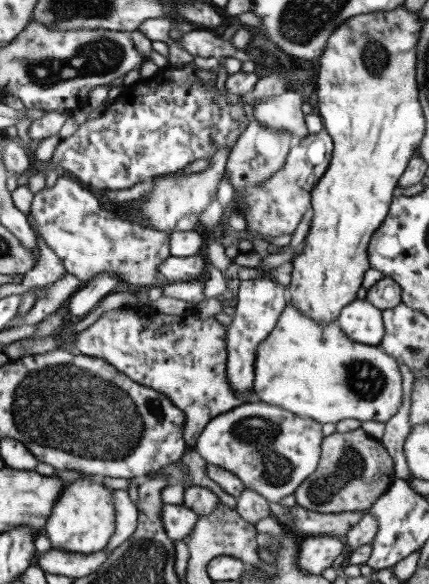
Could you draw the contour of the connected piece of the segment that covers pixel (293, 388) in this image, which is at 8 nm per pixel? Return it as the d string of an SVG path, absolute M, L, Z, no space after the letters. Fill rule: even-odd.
M287 303L275 323L273 332L259 344L255 352L253 391L260 401L282 407L292 414L314 419L320 424L342 419L389 421L403 403L402 375L398 363L379 346L356 343L343 334L336 322L317 323Z

